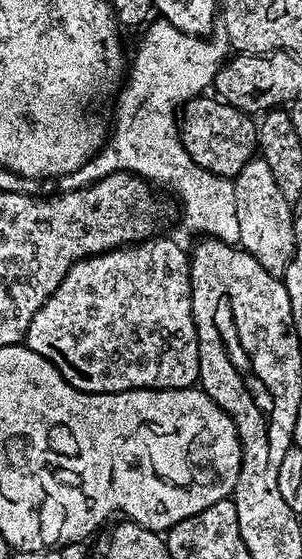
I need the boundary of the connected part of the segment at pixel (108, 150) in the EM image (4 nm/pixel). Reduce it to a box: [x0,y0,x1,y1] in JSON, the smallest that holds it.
[60,17,239,245]

